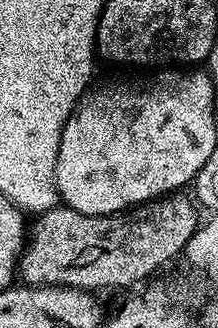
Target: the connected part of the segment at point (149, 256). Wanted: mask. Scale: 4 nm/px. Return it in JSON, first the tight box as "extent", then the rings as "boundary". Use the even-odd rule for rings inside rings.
{"extent":[20,193,200,293],"boundary":[[[171,193],[146,203],[139,203],[115,215],[89,215],[76,209],[59,205],[41,212],[28,231],[25,248],[20,256],[20,279],[23,284],[32,287],[75,287],[81,291],[102,293],[107,287],[118,291],[121,287],[130,287],[141,279],[149,280],[165,263],[181,256],[188,241],[197,233],[200,226],[199,208],[193,198],[185,199],[182,193]]]}

